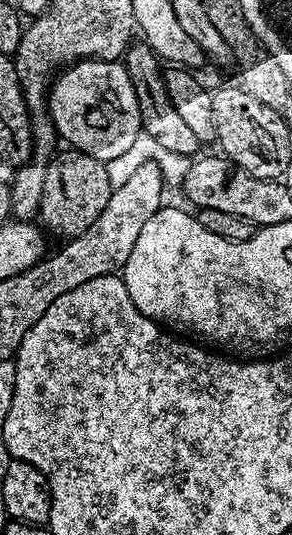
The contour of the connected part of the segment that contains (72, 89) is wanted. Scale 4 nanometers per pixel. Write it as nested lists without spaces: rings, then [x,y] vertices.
[[[79,61],[71,64],[65,70],[66,77],[58,81],[58,86],[52,89],[48,97],[48,105],[52,110],[52,120],[54,128],[73,148],[80,149],[82,152],[92,155],[101,161],[110,161],[116,159],[118,155],[123,155],[128,147],[135,142],[137,133],[134,131],[134,125],[102,125],[102,93],[98,89],[90,89],[90,64],[87,61]]]

